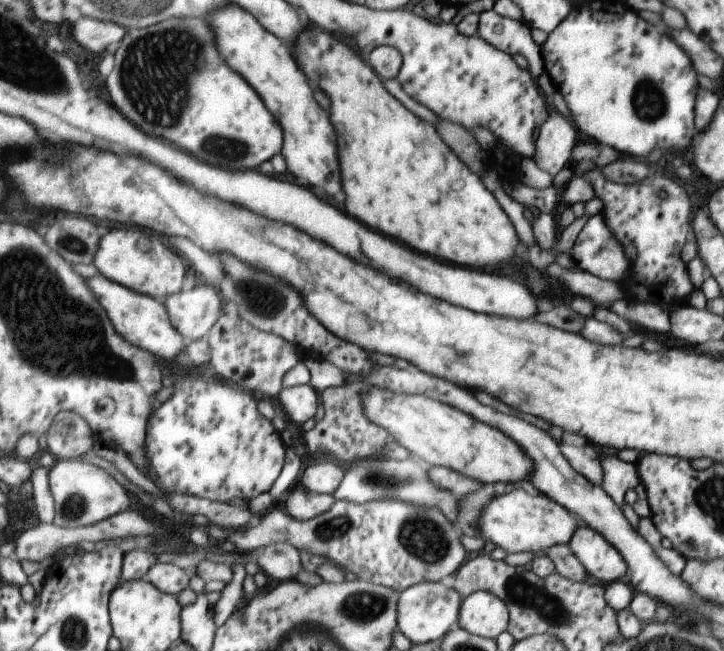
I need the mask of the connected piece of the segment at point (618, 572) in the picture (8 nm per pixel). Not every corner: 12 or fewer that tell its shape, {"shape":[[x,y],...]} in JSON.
{"shape":[[578,527],[569,545],[594,582],[626,574],[625,557],[597,530]]}

